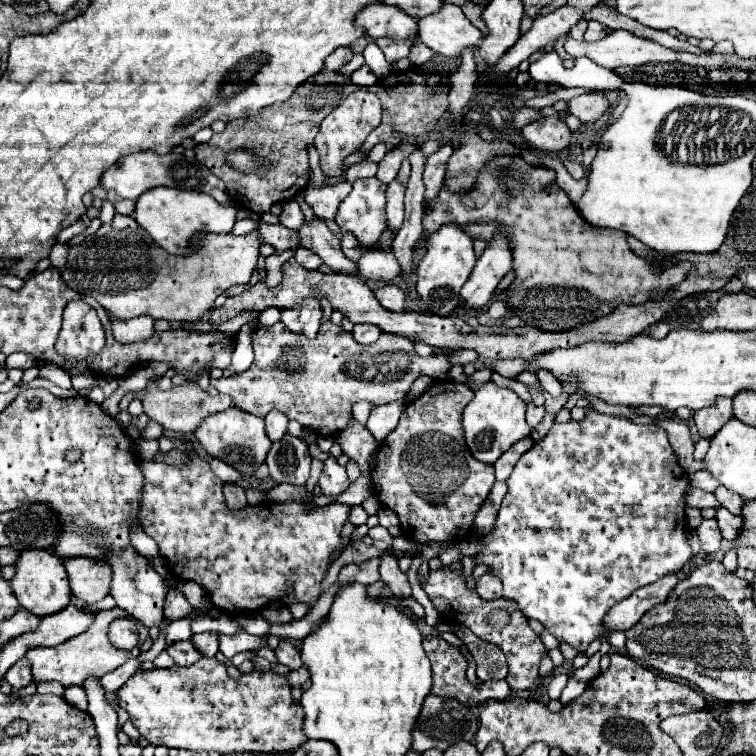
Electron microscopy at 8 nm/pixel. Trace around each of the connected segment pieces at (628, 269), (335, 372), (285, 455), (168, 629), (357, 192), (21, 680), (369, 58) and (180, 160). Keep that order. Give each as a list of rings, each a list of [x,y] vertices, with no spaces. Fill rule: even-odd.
[[[499,156],[497,160],[489,160],[489,162],[483,166],[483,170],[479,172],[473,188],[471,188],[469,192],[465,192],[465,194],[453,194],[453,192],[449,192],[449,190],[445,188],[445,184],[443,184],[439,196],[437,196],[429,206],[425,206],[425,214],[423,214],[423,238],[429,238],[433,232],[437,232],[437,230],[439,230],[441,226],[445,226],[445,224],[457,224],[457,226],[465,228],[465,232],[467,232],[473,240],[479,238],[479,240],[485,240],[487,244],[489,244],[499,232],[509,238],[509,248],[511,248],[511,252],[513,252],[513,272],[515,272],[515,278],[513,278],[513,282],[511,282],[509,288],[507,288],[505,304],[507,304],[507,308],[511,310],[511,314],[515,314],[515,316],[521,318],[523,324],[533,326],[533,328],[539,328],[539,330],[543,330],[543,332],[567,332],[567,330],[573,330],[573,328],[577,328],[577,326],[589,324],[589,322],[593,322],[593,320],[597,320],[597,318],[601,318],[601,316],[611,314],[621,302],[623,302],[623,304],[643,304],[645,300],[661,300],[661,292],[665,292],[665,288],[671,288],[671,286],[679,284],[679,282],[685,278],[687,270],[689,270],[689,262],[681,262],[681,264],[671,266],[671,268],[667,268],[667,270],[659,270],[657,264],[653,264],[653,262],[637,256],[635,252],[631,252],[631,248],[629,248],[629,244],[627,244],[627,234],[623,234],[621,230],[611,230],[611,228],[605,228],[605,230],[603,230],[603,228],[593,228],[593,226],[585,224],[585,220],[581,220],[577,208],[575,208],[573,202],[567,198],[567,194],[555,184],[555,170],[549,170],[549,168],[543,168],[543,166],[531,166],[531,164],[527,164],[527,162],[525,162],[523,158],[519,158],[519,156]],[[503,168],[513,170],[513,172],[517,172],[519,176],[523,176],[523,182],[517,182],[517,180],[501,180],[501,176],[499,176],[497,172],[503,170]]]
[[[321,320],[315,338],[295,334],[283,322],[273,326],[257,324],[251,344],[255,352],[251,368],[235,376],[211,378],[213,388],[231,396],[235,408],[243,412],[263,418],[269,410],[279,410],[321,436],[333,436],[341,428],[347,428],[355,402],[367,400],[379,406],[403,400],[419,376],[445,378],[449,370],[449,354],[421,358],[415,354],[411,340],[389,334],[383,334],[373,346],[363,346],[341,324],[333,324],[331,320]],[[285,366],[301,366],[301,370],[289,372]]]
[[[285,434],[279,442],[273,442],[267,464],[269,474],[277,484],[305,484],[309,480],[311,456],[307,444],[291,434]]]
[[[193,612],[191,616],[187,616],[185,620],[175,620],[171,624],[165,626],[165,640],[167,640],[167,646],[173,644],[173,642],[181,642],[181,640],[187,640],[193,636],[191,632],[191,620],[199,616],[197,612]]]
[[[361,178],[353,182],[351,194],[339,204],[335,222],[341,230],[355,234],[363,246],[373,246],[387,228],[385,190],[387,186],[377,178]]]
[[[21,658],[19,662],[15,662],[7,674],[5,674],[5,680],[11,682],[13,686],[13,692],[11,696],[23,696],[23,686],[27,686],[33,678],[31,678],[31,664],[27,658]]]
[[[369,42],[369,44],[365,46],[365,52],[363,52],[363,54],[365,54],[367,66],[371,66],[371,70],[375,72],[377,78],[387,76],[387,74],[391,72],[391,64],[385,60],[383,52],[379,50],[379,46],[377,46],[375,42]]]
[[[135,152],[129,154],[125,158],[121,158],[121,162],[115,168],[109,168],[105,172],[105,176],[101,178],[101,186],[105,190],[115,190],[117,194],[121,194],[123,198],[129,200],[137,200],[143,192],[157,188],[157,186],[175,186],[179,190],[197,190],[197,192],[205,192],[209,196],[213,196],[217,202],[227,202],[229,196],[225,194],[225,184],[221,180],[217,180],[217,176],[213,176],[201,162],[191,162],[189,158],[169,152],[165,156],[159,156],[155,152]]]

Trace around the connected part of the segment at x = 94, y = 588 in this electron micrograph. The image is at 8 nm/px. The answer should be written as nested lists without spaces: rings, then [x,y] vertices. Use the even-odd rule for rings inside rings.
[[[77,556],[77,558],[67,558],[65,568],[69,574],[73,596],[95,604],[109,594],[113,570],[107,560]]]

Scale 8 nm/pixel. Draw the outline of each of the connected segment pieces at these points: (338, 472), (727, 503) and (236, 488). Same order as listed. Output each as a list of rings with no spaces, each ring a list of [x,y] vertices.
[[[329,456],[325,460],[325,468],[321,472],[321,478],[319,478],[319,484],[321,484],[321,490],[325,496],[331,496],[331,498],[337,498],[341,492],[345,492],[349,488],[349,478],[347,478],[347,472],[343,466],[337,464],[337,460],[333,456]]]
[[[719,486],[719,488],[715,490],[715,496],[717,496],[717,500],[721,502],[721,506],[723,506],[723,508],[727,508],[731,514],[741,514],[743,500],[741,500],[741,496],[739,496],[739,494],[735,494],[735,492],[727,490],[725,486]]]
[[[223,484],[223,494],[229,504],[229,508],[243,508],[247,504],[245,500],[245,490],[239,484]]]

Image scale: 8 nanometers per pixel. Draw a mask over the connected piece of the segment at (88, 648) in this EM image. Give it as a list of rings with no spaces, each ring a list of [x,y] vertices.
[[[121,608],[95,612],[93,624],[91,624],[81,636],[73,636],[73,638],[69,638],[67,642],[57,644],[57,646],[51,646],[51,648],[31,648],[31,650],[27,652],[27,658],[29,658],[31,664],[33,664],[33,678],[35,678],[35,682],[39,682],[39,680],[43,680],[43,682],[57,680],[57,682],[61,682],[63,686],[81,684],[81,680],[85,680],[85,676],[89,676],[89,672],[93,672],[95,676],[103,676],[103,674],[113,672],[115,668],[119,668],[125,660],[137,656],[137,654],[139,654],[139,648],[135,648],[135,650],[129,654],[129,652],[125,652],[125,650],[117,650],[117,648],[109,642],[107,632],[109,632],[109,624],[111,624],[115,618],[121,618]]]

